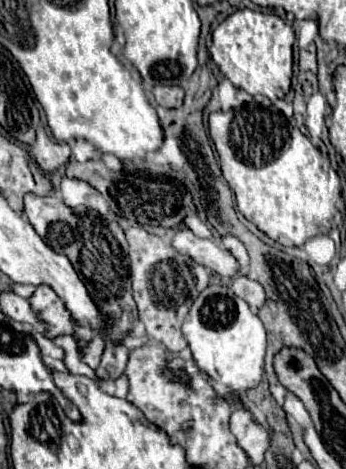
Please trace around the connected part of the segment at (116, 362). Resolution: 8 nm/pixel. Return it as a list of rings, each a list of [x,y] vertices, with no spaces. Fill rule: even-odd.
[[[25,196],[25,216],[29,218],[35,232],[49,244],[55,252],[65,254],[79,278],[85,282],[91,298],[99,306],[103,314],[107,314],[113,322],[113,328],[105,334],[107,348],[103,352],[101,364],[95,370],[95,376],[99,382],[111,382],[117,380],[125,364],[129,360],[127,350],[121,346],[121,338],[135,328],[137,324],[137,306],[131,294],[131,280],[129,280],[129,262],[119,246],[119,242],[113,238],[113,234],[107,228],[107,222],[93,210],[77,208],[75,212],[63,204],[59,196]]]

